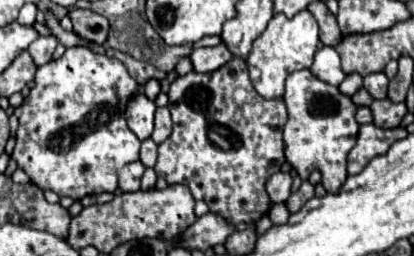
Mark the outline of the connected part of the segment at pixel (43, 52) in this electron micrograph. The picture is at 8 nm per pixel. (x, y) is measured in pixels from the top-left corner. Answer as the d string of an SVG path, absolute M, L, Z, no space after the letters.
M46 35L46 37L38 37L36 41L32 41L28 51L30 51L34 63L40 67L40 65L46 65L52 59L56 45L58 45L58 39L54 35Z

